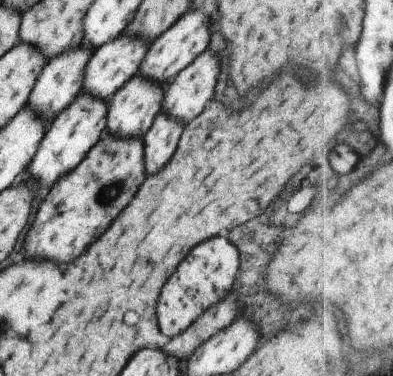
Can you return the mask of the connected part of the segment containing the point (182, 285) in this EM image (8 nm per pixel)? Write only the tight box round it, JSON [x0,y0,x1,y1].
[157,237,239,337]

